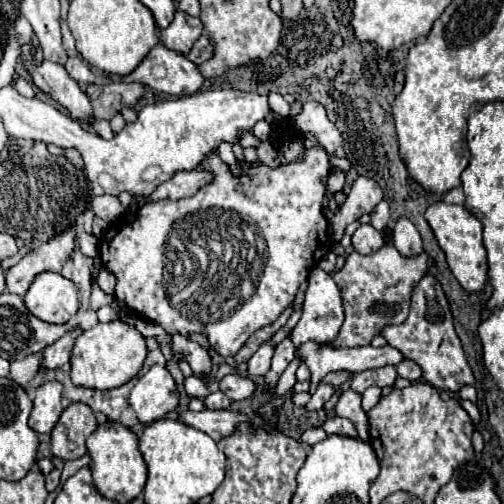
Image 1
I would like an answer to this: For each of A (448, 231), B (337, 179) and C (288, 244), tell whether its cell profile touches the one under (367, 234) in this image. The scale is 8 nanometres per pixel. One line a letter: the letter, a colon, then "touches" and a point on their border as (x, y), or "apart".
A: apart
B: apart
C: apart

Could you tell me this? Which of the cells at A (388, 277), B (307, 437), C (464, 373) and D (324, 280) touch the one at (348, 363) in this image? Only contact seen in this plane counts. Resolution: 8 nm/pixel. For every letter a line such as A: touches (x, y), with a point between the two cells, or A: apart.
A: touches (350, 346)
B: apart
C: touches (397, 349)
D: touches (315, 341)

